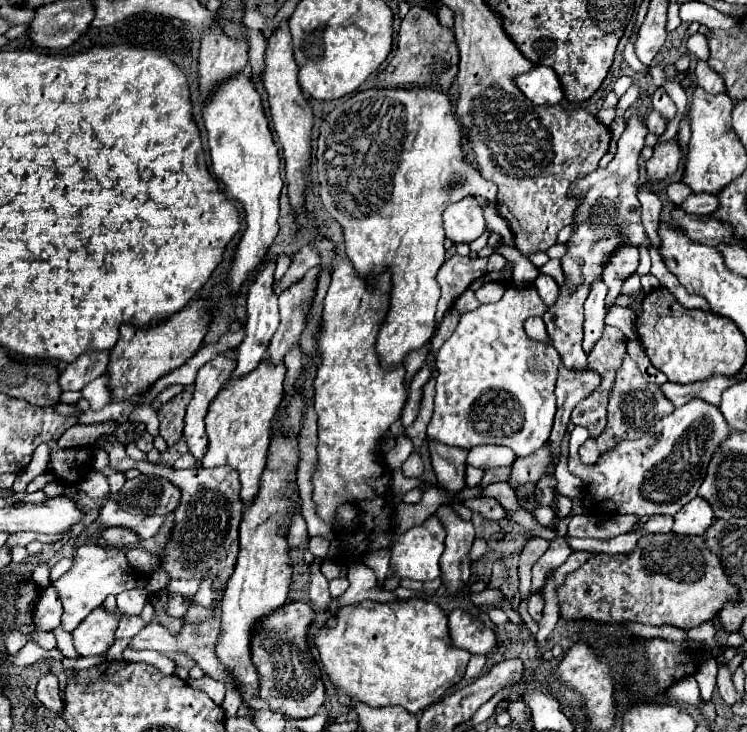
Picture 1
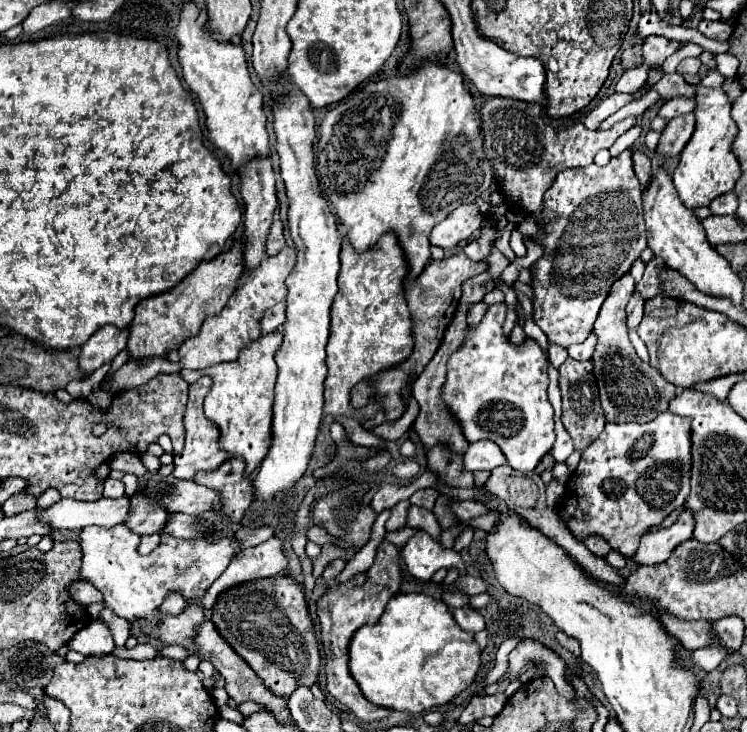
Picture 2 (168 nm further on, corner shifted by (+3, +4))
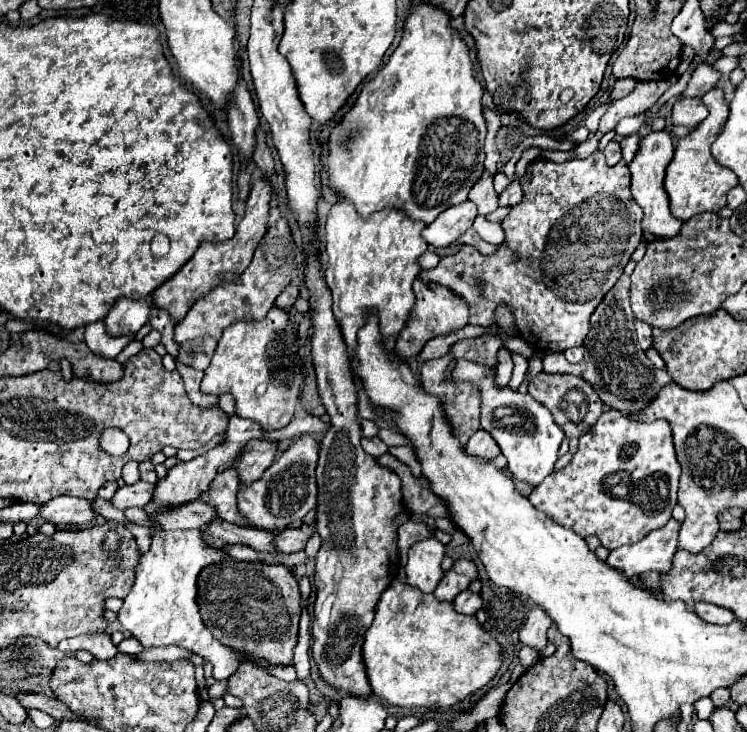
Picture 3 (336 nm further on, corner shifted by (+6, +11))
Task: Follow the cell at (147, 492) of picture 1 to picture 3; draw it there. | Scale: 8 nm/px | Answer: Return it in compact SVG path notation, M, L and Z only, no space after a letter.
M227 468L215 476L215 480L209 484L205 492L201 492L199 500L203 504L213 506L223 520L243 526L247 522L245 518L241 518L237 510L237 490L239 490L237 472L233 472L233 468Z

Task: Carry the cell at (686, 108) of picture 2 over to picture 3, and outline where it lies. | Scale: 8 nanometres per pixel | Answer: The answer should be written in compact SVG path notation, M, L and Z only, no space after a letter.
M703 62L701 66L695 68L695 72L693 72L693 76L681 96L683 98L701 98L709 88L713 88L717 84L719 78L721 78L721 74L715 72L711 64Z

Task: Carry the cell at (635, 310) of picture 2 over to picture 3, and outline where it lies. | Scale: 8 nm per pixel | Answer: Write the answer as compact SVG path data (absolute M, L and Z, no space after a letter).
M635 318L635 332L637 332L637 338L639 338L639 346L643 350L647 350L651 346L651 326L645 324L643 320Z

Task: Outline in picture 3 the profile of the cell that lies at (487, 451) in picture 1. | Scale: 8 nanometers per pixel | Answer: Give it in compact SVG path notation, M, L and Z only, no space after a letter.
M477 430L469 438L465 452L471 454L471 456L477 456L477 458L483 458L483 460L493 460L501 454L501 450L497 448L497 442L485 430Z

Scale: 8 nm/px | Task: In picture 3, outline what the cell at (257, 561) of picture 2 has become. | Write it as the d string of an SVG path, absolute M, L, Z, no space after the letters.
M301 526L299 530L285 528L285 530L281 530L281 532L273 538L273 546L277 548L277 552L283 552L283 554L297 552L297 550L303 550L303 548L305 548L305 542L309 540L311 534L313 534L313 530L307 528L307 526Z

